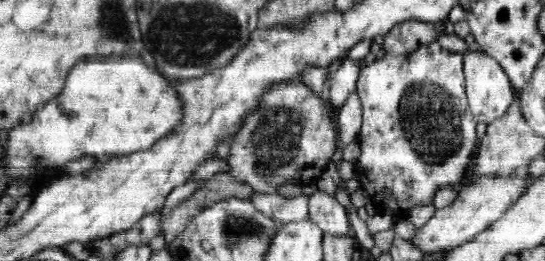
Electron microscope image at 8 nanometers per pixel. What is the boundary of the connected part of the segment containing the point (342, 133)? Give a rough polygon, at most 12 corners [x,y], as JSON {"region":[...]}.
{"region":[[354,92],[338,110],[337,147],[359,142],[362,104]]}

